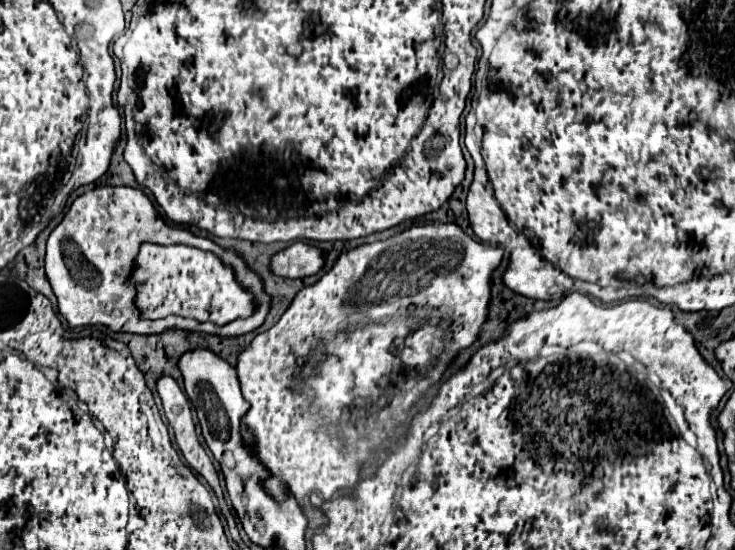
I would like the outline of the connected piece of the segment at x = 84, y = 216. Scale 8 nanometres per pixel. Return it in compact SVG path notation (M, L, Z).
M100 186L78 196L64 220L52 230L46 250L46 274L52 290L58 298L58 310L70 324L70 328L82 326L106 326L112 332L130 334L162 334L166 326L162 320L140 320L134 308L136 290L126 286L136 252L142 242L156 244L188 244L202 250L212 250L224 262L232 264L238 282L242 282L252 294L266 294L262 278L248 268L242 254L232 248L222 248L210 238L192 234L186 228L168 226L150 198L140 188L130 186Z

